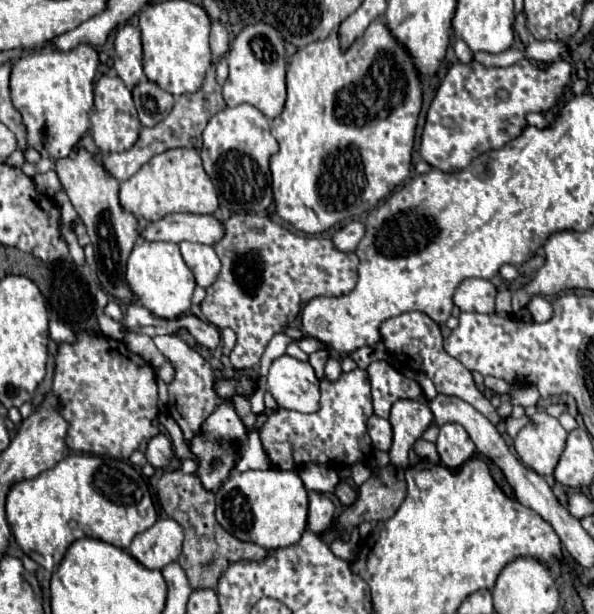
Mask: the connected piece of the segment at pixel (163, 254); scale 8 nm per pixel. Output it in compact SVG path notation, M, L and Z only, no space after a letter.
M143 242L135 244L125 268L125 280L137 300L159 318L177 318L185 314L191 306L191 296L195 290L193 272L181 258L179 246L171 242Z

